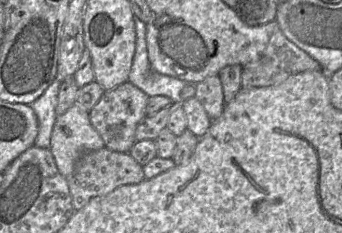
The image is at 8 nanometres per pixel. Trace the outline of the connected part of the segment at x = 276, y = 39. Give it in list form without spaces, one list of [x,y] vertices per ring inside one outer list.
[[[276,31],[260,58],[242,67],[241,88],[275,87],[291,75],[321,70],[315,59]]]

